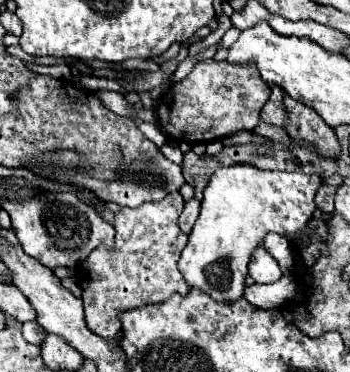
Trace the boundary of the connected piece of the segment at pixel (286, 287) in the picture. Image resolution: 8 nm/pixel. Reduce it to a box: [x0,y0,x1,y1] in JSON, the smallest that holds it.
[244,277,296,309]

